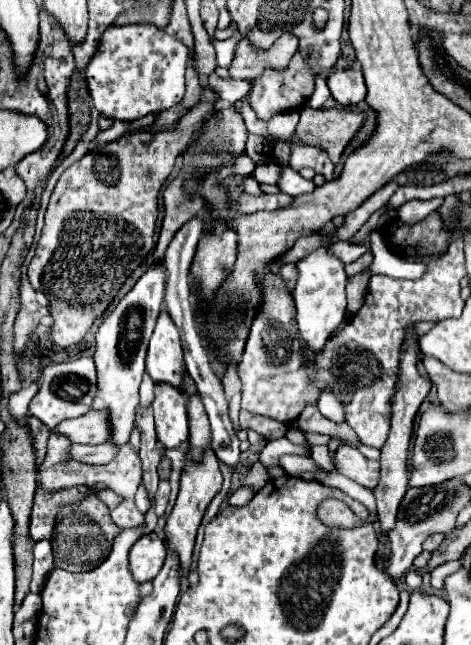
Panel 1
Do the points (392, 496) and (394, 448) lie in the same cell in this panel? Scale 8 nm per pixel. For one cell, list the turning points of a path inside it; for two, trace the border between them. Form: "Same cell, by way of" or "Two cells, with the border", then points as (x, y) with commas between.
Same cell, by way of (399, 473)

